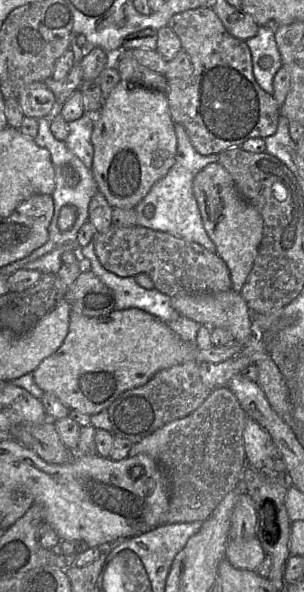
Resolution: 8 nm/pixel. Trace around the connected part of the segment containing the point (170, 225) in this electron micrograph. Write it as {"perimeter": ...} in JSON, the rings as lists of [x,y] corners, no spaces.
{"perimeter":[[[174,123],[174,129],[177,138],[175,162],[168,173],[152,186],[149,193],[135,207],[136,225],[195,242],[209,252],[216,253],[216,246],[203,226],[200,210],[193,192],[193,180],[196,174],[206,165],[219,163],[219,156],[218,154],[202,155],[198,153],[191,144],[185,128],[179,123]]]}

